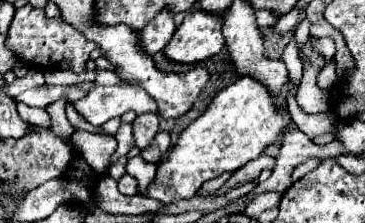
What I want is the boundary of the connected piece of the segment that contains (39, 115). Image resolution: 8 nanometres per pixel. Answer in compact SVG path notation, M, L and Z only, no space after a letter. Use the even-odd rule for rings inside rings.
M17 103L17 111L19 111L19 117L21 117L23 121L27 121L27 123L43 125L43 127L49 127L49 125L51 125L51 119L49 119L49 115L45 113L45 109L35 109L35 107Z

